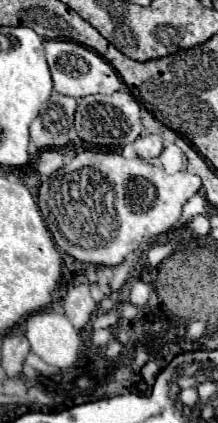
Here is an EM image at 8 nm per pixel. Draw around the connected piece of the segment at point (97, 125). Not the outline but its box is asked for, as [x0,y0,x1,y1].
[74,89,142,149]

